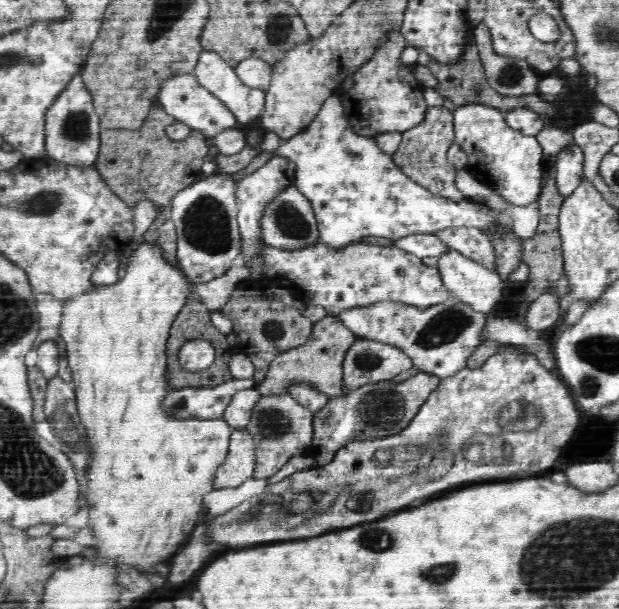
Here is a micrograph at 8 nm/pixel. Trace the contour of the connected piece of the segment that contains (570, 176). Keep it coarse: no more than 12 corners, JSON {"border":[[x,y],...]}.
{"border":[[568,144],[555,157],[555,187],[566,200],[585,179],[584,152]]}

